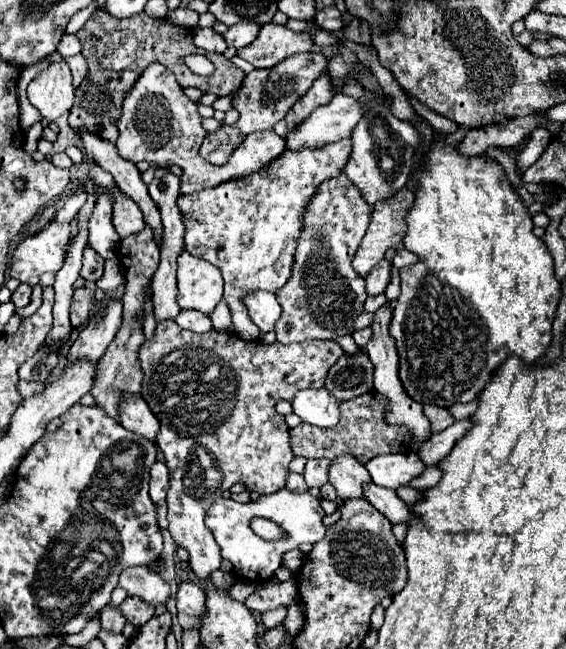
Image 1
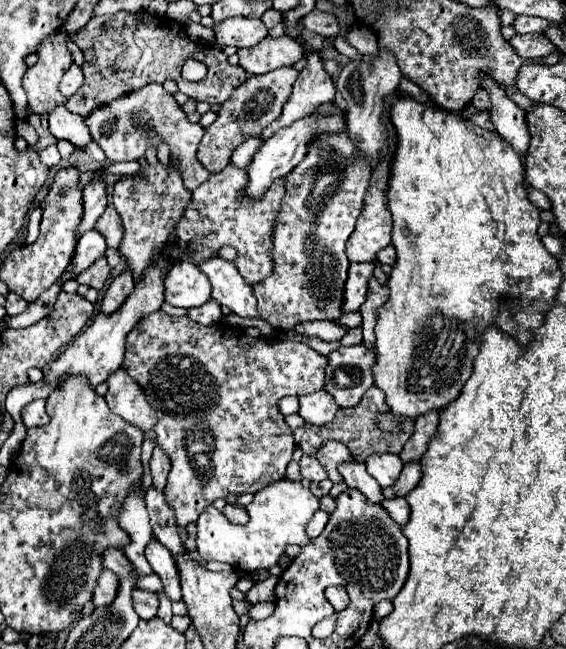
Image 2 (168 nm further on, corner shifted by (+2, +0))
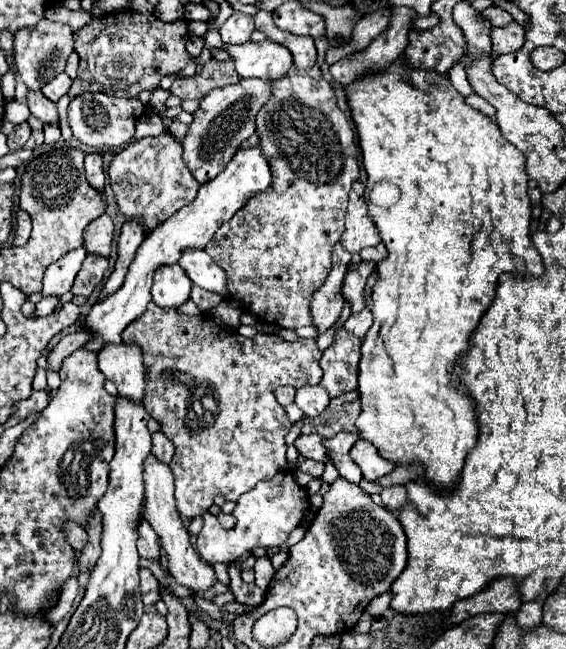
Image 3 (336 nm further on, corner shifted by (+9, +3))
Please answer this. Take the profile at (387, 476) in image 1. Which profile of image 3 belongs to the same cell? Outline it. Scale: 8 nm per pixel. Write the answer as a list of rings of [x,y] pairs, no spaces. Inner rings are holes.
[[[358,440],[352,446],[350,454],[352,454],[352,460],[360,466],[364,480],[374,482],[374,480],[378,480],[378,478],[382,478],[382,476],[386,476],[388,472],[394,470],[394,464],[380,458],[378,448],[374,444],[366,442],[366,440]]]

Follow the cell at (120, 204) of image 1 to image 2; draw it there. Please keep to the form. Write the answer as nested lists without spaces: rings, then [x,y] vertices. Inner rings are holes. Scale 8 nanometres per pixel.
[[[107,205],[105,213],[99,217],[95,229],[107,239],[107,245],[117,249],[121,237],[123,237],[123,223],[119,221],[119,213],[115,211],[113,205]]]

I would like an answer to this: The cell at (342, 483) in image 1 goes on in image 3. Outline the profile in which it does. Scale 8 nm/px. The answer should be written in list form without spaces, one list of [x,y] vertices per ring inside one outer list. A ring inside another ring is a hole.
[[[302,434],[296,438],[294,444],[296,444],[300,456],[312,458],[318,462],[326,462],[326,448],[322,446],[322,438],[318,434],[308,434],[308,436]]]

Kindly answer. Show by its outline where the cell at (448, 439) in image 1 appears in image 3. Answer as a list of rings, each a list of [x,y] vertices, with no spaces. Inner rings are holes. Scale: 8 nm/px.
[[[390,486],[386,490],[380,492],[382,496],[382,504],[388,512],[398,514],[402,510],[404,504],[408,504],[408,496],[406,496],[406,488],[404,486]]]

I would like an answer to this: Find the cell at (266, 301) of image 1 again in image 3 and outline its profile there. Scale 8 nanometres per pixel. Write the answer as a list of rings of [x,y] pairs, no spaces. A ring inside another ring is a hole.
[[[184,250],[178,264],[196,286],[218,292],[220,296],[228,296],[224,270],[216,266],[204,250]]]

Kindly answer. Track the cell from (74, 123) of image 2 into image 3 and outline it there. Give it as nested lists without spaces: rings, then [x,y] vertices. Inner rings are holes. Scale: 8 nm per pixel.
[[[28,90],[28,108],[44,124],[58,124],[58,108],[52,100],[44,98],[40,90]]]

